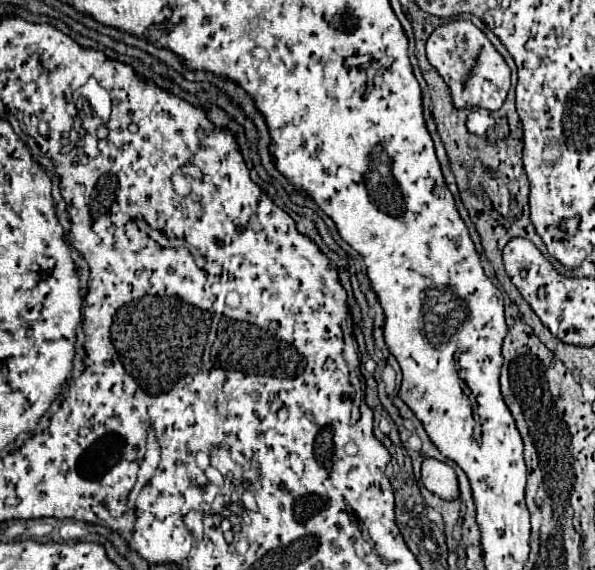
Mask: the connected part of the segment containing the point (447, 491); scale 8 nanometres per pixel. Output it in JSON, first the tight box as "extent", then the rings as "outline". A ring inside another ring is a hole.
{"extent":[421,458,459,500],"outline":[[[427,458],[421,468],[421,480],[425,488],[443,500],[457,500],[459,498],[459,482],[455,470],[439,460]]]}

